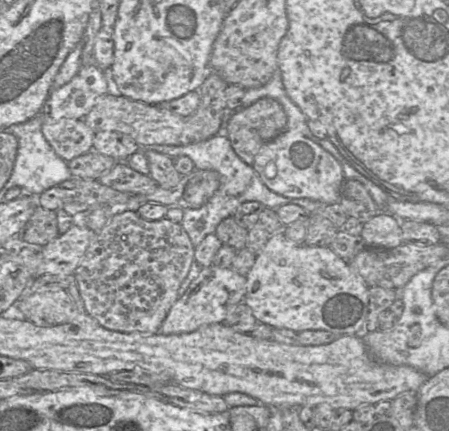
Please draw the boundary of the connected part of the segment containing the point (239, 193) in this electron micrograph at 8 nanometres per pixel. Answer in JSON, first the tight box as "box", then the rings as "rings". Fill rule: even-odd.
{"box":[143,135,326,248],"rings":[[[215,135],[207,140],[203,140],[196,143],[191,143],[183,146],[174,145],[160,145],[151,144],[143,145],[145,150],[153,150],[173,159],[178,156],[189,157],[198,170],[213,170],[219,174],[220,186],[214,195],[200,208],[183,209],[183,219],[181,225],[187,232],[193,246],[196,248],[205,238],[206,235],[214,233],[218,224],[225,218],[233,216],[235,210],[244,202],[247,201],[258,201],[263,204],[266,208],[277,209],[279,206],[284,204],[297,204],[302,208],[309,211],[311,214],[320,213],[320,210],[326,204],[311,200],[307,198],[288,198],[279,195],[271,191],[260,179],[257,172],[253,169],[252,165],[246,164],[239,156],[235,153],[231,146],[231,143],[227,136]],[[197,222],[203,222],[203,227],[199,230],[196,227]]]}

